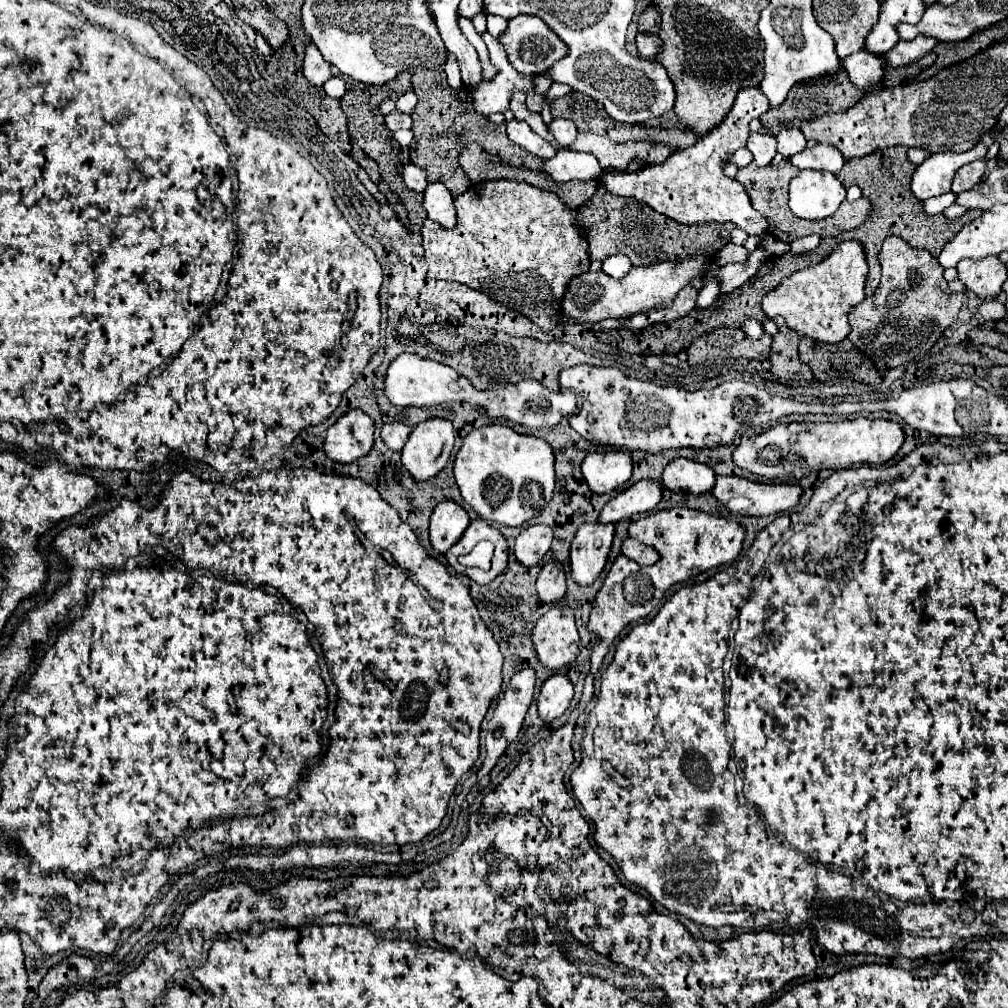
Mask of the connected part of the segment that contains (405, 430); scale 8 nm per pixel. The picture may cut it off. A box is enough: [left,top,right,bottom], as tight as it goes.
[381,422,411,452]

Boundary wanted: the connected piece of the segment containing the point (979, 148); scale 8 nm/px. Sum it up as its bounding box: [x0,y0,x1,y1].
[913,142,987,200]

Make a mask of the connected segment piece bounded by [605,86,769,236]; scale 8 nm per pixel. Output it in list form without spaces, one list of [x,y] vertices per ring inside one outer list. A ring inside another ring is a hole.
[[[743,88],[737,94],[729,116],[697,140],[695,146],[685,150],[675,150],[673,156],[665,160],[665,164],[645,166],[641,172],[609,172],[605,174],[605,188],[617,196],[633,196],[635,200],[645,202],[659,214],[681,222],[681,224],[701,224],[701,222],[731,222],[749,236],[761,236],[767,232],[767,220],[751,206],[751,200],[745,188],[723,174],[725,156],[733,154],[737,148],[747,144],[749,122],[769,110],[769,102],[763,92],[753,88]]]

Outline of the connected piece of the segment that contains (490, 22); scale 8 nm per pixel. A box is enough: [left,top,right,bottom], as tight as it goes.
[487,14,509,38]

